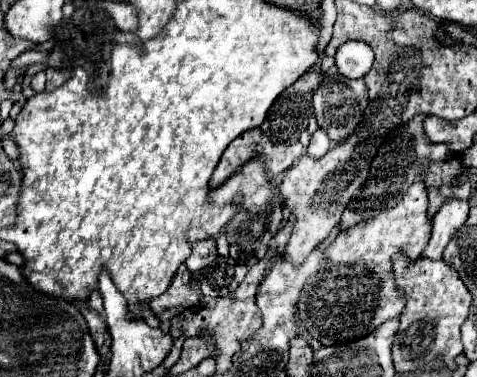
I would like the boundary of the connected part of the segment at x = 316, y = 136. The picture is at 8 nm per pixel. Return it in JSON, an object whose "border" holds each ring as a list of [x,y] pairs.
{"border":[[[318,128],[312,134],[312,140],[310,140],[310,146],[306,148],[306,152],[312,158],[320,158],[320,156],[324,156],[328,152],[328,148],[330,148],[330,138],[328,138],[328,134],[324,134],[324,130]]]}

